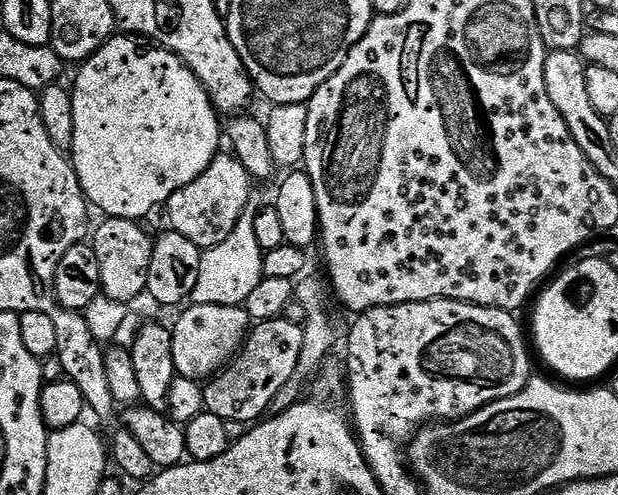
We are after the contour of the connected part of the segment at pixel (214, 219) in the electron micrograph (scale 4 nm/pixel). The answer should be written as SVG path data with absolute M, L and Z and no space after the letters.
M220 152L213 163L209 163L209 167L205 167L205 171L193 179L193 183L181 187L181 191L173 194L165 206L167 217L171 220L170 228L185 235L189 243L200 247L225 243L225 239L233 235L241 215L248 212L250 206L247 204L251 201L251 173L239 162L238 157L226 152Z

